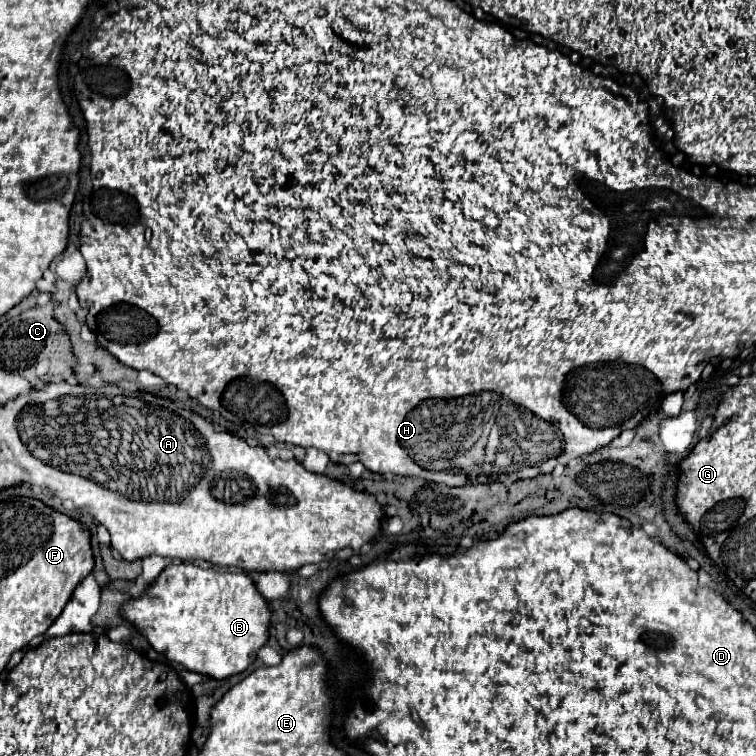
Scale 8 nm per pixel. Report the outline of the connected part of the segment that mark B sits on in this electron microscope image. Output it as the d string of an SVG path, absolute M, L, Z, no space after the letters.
M194 563L168 565L140 597L124 603L122 613L130 623L138 627L142 635L146 635L146 639L158 653L166 653L168 661L180 663L186 669L198 673L206 673L214 679L238 675L256 661L258 651L268 643L272 615L268 601L256 589L256 583L248 573L204 569Z

